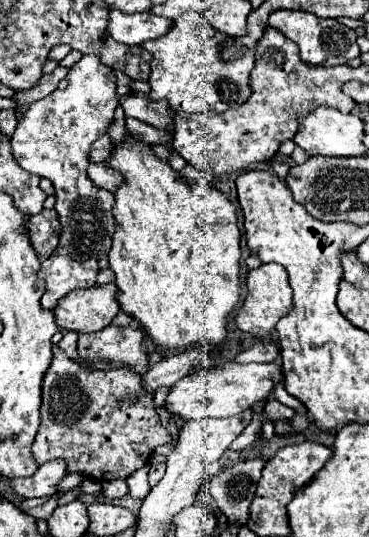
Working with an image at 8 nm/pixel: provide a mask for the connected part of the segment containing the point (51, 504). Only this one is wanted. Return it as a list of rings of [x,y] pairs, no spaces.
[[[56,493],[56,495],[52,495],[46,503],[42,503],[42,505],[38,505],[38,507],[34,507],[34,509],[30,509],[30,511],[26,511],[26,513],[30,513],[30,515],[34,515],[36,519],[48,519],[50,515],[52,515],[52,511],[58,507],[58,499],[62,497],[62,493]]]

